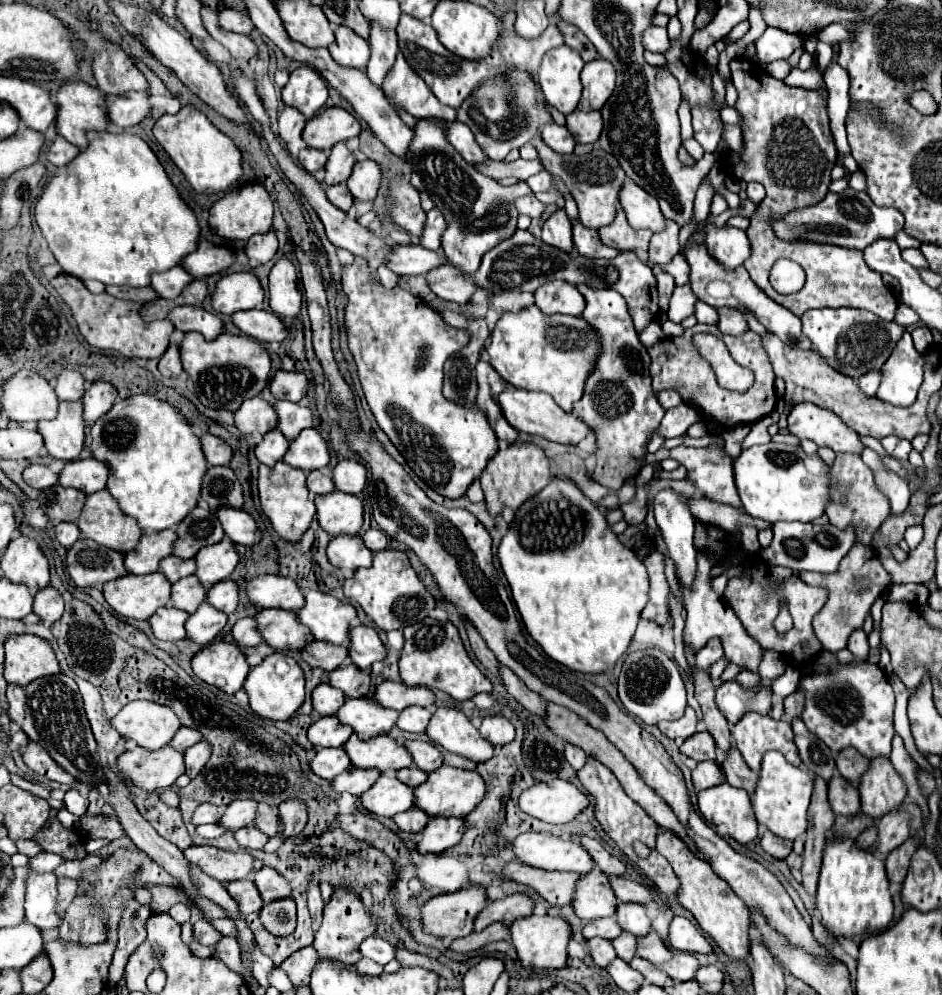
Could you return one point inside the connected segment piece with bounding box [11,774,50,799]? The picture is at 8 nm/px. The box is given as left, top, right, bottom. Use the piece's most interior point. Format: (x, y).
(35, 789)

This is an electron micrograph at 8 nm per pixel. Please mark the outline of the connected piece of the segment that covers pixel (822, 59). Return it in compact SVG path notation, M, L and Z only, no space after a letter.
M817 35L810 36L812 40L816 41L817 49L815 52L815 58L816 58L816 65L818 70L821 70L820 72L823 72L822 70L827 67L827 65L833 60L834 58L834 48L833 46L826 44L818 38Z

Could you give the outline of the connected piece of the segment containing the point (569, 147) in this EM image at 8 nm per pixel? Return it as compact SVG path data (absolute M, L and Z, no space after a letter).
M549 123L543 127L541 131L541 139L547 147L551 147L555 153L559 155L571 155L573 153L573 147L575 147L575 141L573 137L569 135L567 127L559 127L557 123Z

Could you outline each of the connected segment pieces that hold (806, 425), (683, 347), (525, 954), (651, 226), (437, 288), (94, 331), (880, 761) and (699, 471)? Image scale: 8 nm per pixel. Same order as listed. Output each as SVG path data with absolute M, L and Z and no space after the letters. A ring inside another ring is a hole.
M799 403L789 411L789 425L787 425L789 433L799 437L799 439L811 439L815 441L819 447L829 447L835 453L857 453L861 455L861 451L865 449L865 445L861 443L861 437L857 431L849 429L833 411L817 407L813 403Z
M697 323L695 327L687 329L681 337L669 337L665 341L655 343L653 347L649 347L649 355L651 355L653 389L657 393L663 391L663 389L677 389L683 395L683 401L693 403L695 407L701 409L703 417L711 417L723 427L733 427L733 425L739 425L739 423L755 423L757 419L769 415L775 409L775 403L777 403L777 393L775 393L775 387L773 387L775 373L773 373L773 367L769 363L769 357L767 357L765 349L763 349L761 337L757 333L753 333L753 331L747 331L745 335L733 337L733 335L719 333L717 325ZM695 333L711 333L711 335L721 337L723 343L727 345L731 357L741 367L747 367L747 369L753 371L753 375L755 375L753 389L747 389L745 393L721 389L717 385L717 381L715 381L713 367L691 345L687 347L687 337L693 337Z
M531 915L525 919L517 919L511 925L511 937L513 937L513 945L517 945L519 961L523 963L523 967L527 967L527 969L559 969L559 967L565 967L567 943L571 937L571 929L569 929L569 923L563 921L561 917Z
M627 179L621 189L621 207L627 213L629 225L635 229L649 229L653 233L661 233L665 229L665 217L661 215L657 199L631 179Z
M445 263L445 267L437 267L437 271L431 271L427 283L437 297L455 301L459 305L467 305L477 291L473 279L461 273L457 267L449 267L449 263Z
M59 275L51 279L51 285L57 289L59 297L71 307L73 317L79 325L79 331L91 347L113 349L125 357L139 357L139 359L157 359L169 347L169 337L175 331L173 323L169 319L145 323L139 315L143 307L141 303L123 301L123 299L111 297L109 293L95 295L77 277L71 277L71 275Z
M889 757L871 759L869 769L859 779L861 811L873 819L897 809L905 795L907 785L901 775L893 769Z
M679 445L679 447L675 447L675 449L665 449L665 447L661 447L661 449L654 454L647 454L643 460L643 465L660 462L666 458L675 459L675 461L679 461L681 465L685 465L687 471L689 471L689 479L695 481L697 489L699 489L705 497L709 497L711 501L727 503L727 505L733 505L733 507L741 509L741 501L737 499L737 491L735 491L735 487L733 487L733 467L731 467L733 461L731 461L731 457L727 455L725 447L715 447L715 445L709 445L709 447L703 447L703 449L685 447L685 445Z

